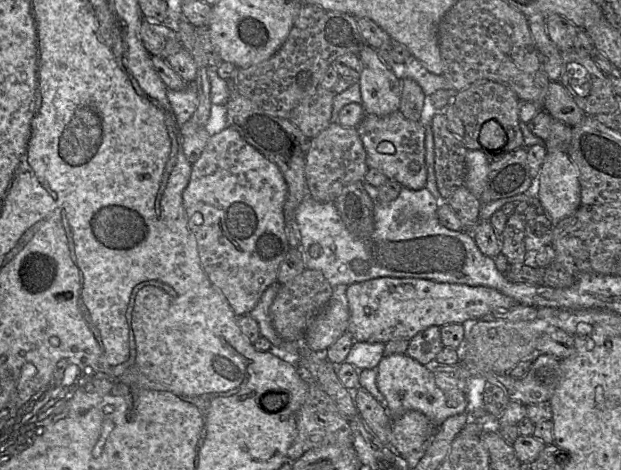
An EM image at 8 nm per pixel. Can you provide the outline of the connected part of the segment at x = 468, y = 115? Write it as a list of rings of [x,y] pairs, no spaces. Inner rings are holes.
[[[480,81],[463,91],[456,92],[450,105],[464,125],[465,133],[462,142],[469,151],[481,151],[490,163],[500,161],[507,153],[525,148],[524,137],[520,128],[520,106],[522,101],[508,86],[494,81]],[[489,121],[498,122],[507,134],[506,146],[497,153],[490,153],[479,143],[479,135],[483,125]]]

